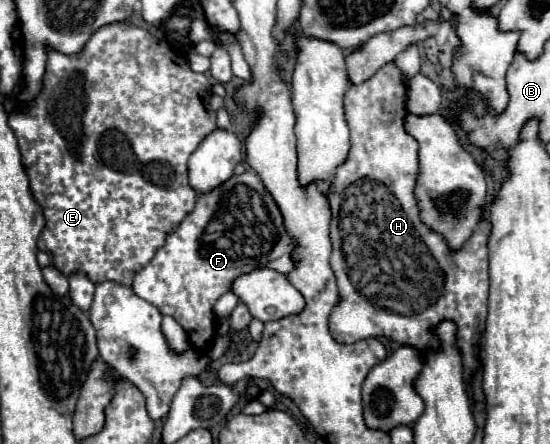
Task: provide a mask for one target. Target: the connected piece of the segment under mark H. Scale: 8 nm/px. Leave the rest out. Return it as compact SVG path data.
M387 64L371 80L359 86L351 84L345 94L345 120L351 130L351 150L347 162L337 168L329 192L333 214L331 262L339 288L339 304L333 308L333 316L329 316L329 328L333 338L343 344L363 338L389 336L391 340L403 346L413 346L425 354L427 350L439 350L439 340L431 328L443 320L451 320L457 324L455 344L463 358L463 372L467 376L479 368L479 338L487 318L487 240L491 234L491 224L481 218L471 238L459 250L451 250L439 232L433 232L421 222L415 200L415 184L419 174L417 140L403 128L403 120L407 116L407 86L401 78L403 76L395 64Z

